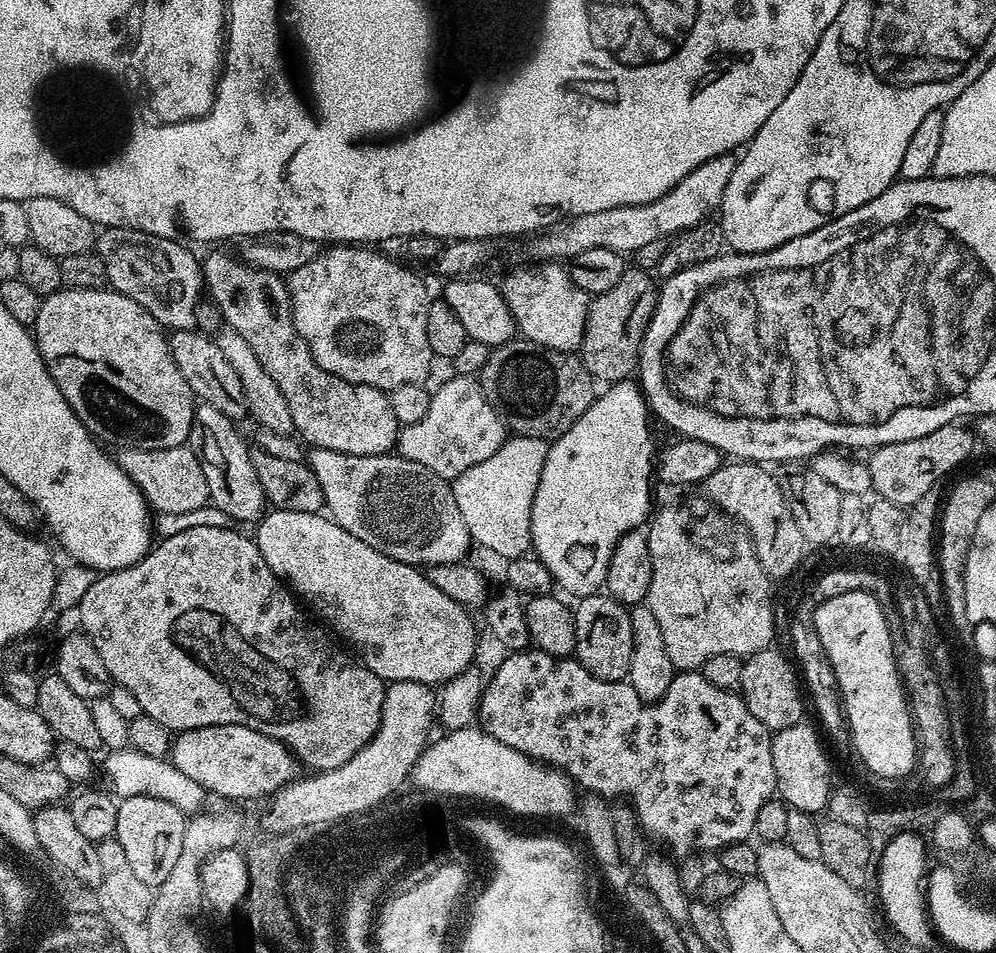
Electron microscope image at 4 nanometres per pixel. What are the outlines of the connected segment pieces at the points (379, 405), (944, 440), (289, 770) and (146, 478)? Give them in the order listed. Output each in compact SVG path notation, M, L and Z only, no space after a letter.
M212 252L208 257L203 257L202 267L207 295L209 297L212 295L213 302L220 307L219 315L223 323L238 330L238 334L246 338L246 343L250 346L250 350L254 350L258 362L262 362L266 374L270 374L270 378L274 378L275 384L278 385L278 390L282 390L286 403L290 406L290 418L295 435L309 449L321 448L352 455L391 453L397 447L402 426L398 418L394 418L394 406L390 406L388 393L374 386L346 382L322 370L322 366L314 362L308 344L298 334L292 321L292 299L288 293L285 277L278 272L250 268L233 253L232 256L228 252Z
M953 422L926 434L922 438L910 438L910 442L894 442L881 448L871 449L866 463L870 470L870 480L872 482L872 492L879 498L885 499L886 502L892 502L901 506L911 506L926 494L926 490L937 487L947 472L952 472L968 455L972 452L972 447L977 447L978 440L971 431L968 432L963 428L963 423Z
M237 724L206 726L179 733L171 741L170 759L175 768L182 770L182 774L194 778L194 782L198 782L198 786L202 786L205 793L212 795L213 792L214 795L225 796L228 800L260 800L264 795L267 797L279 792L281 788L293 783L298 776L298 761L285 744L258 730L250 730Z
M191 447L166 450L126 448L119 455L120 469L135 482L153 513L186 514L186 510L198 510L209 503L206 474L202 474L200 460Z

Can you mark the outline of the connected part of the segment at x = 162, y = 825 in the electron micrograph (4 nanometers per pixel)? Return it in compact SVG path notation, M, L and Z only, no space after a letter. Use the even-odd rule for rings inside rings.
M125 796L118 803L118 826L114 839L122 842L126 849L126 859L130 861L134 875L153 890L170 878L170 870L174 870L178 862L178 854L182 854L185 823L185 813L170 802L162 802L162 798Z

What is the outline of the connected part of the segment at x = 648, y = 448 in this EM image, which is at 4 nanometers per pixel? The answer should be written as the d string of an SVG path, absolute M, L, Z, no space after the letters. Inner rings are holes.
M631 379L620 380L616 383L609 383L592 401L592 405L586 410L586 414L582 414L582 418L578 418L578 422L574 422L574 426L570 426L570 430L566 430L566 434L557 436L555 440L549 443L546 462L542 466L542 474L538 478L538 490L534 494L534 506L530 514L531 551L536 559L542 561L546 566L546 570L550 570L553 581L559 587L561 584L572 595L572 598L595 596L605 587L604 579L606 578L606 570L610 566L610 558L614 554L614 546L618 546L618 542L627 532L632 532L635 528L641 527L653 511L652 480L654 484L654 457L657 455L658 448L652 445L652 428L648 425L648 420L650 421L648 403L644 401L644 393L640 391L639 383L633 382Z

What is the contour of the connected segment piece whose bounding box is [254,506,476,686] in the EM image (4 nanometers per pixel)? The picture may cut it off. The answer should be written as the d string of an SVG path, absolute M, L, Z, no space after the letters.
M277 508L277 512L269 511L261 516L254 528L254 539L262 558L266 558L266 566L270 566L272 573L297 597L303 600L304 596L303 603L309 609L312 607L322 619L336 624L337 630L357 648L359 659L377 678L385 682L405 680L439 686L475 661L472 660L476 656L473 613L454 602L454 598L442 594L419 567L388 558L320 512Z

